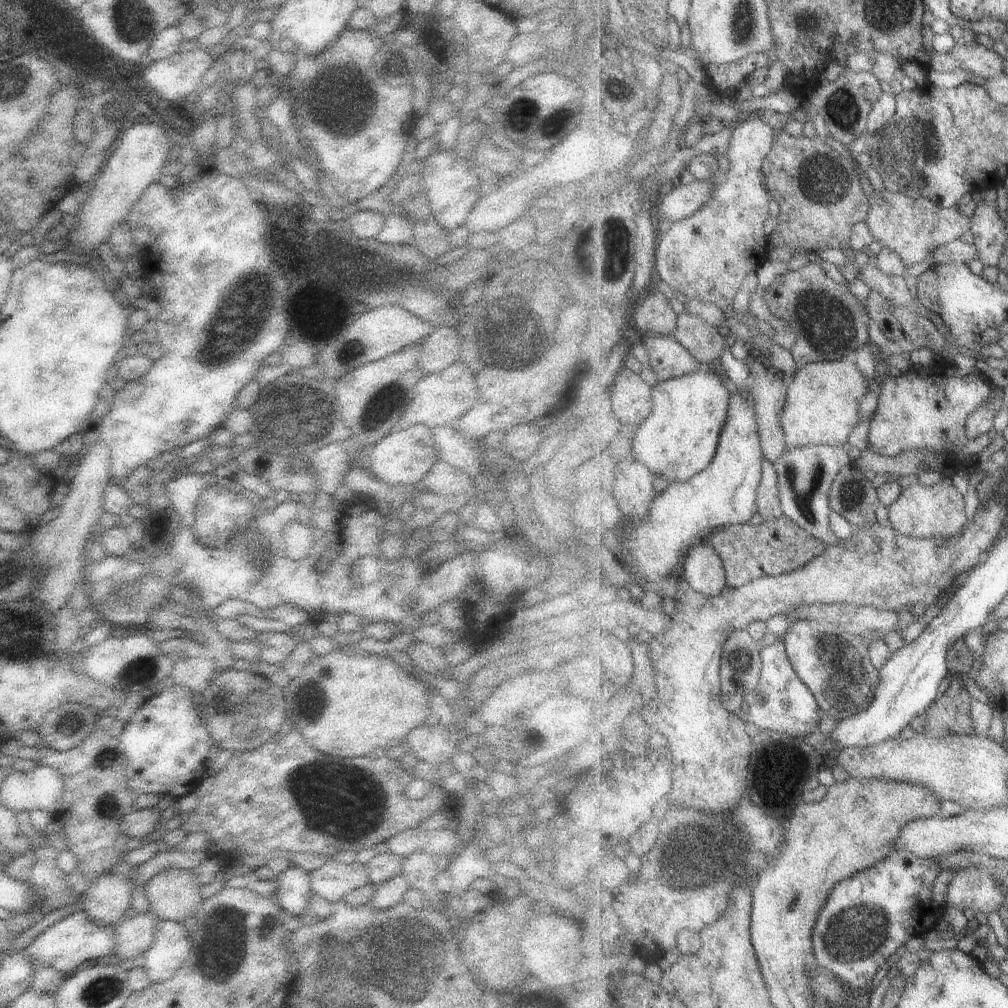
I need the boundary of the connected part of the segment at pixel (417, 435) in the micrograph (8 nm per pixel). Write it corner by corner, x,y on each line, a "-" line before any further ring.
415,424
405,430
391,432
375,446
369,462
371,474
374,474
379,482
384,482
387,487
402,484
415,486
423,480
423,476
427,476
431,467
437,462
437,448
433,444
429,426

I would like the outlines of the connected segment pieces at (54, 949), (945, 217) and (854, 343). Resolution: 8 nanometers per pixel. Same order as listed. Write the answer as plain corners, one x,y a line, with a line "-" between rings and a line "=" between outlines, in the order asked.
84,910
55,921
34,936
23,950
34,972
40,968
51,967
67,978
82,962
99,960
112,954
115,935
113,927
98,925
=
887,188
875,191
870,197
870,211
866,218
873,236
901,256
906,268
923,262
939,246
961,238
970,230
970,217
960,207
944,207
928,198
911,198
=
809,259
797,270
779,275
764,287
764,293
771,314
786,321
798,336
791,352
800,367
852,357
857,348
869,343
867,323
871,318
866,302
851,294
847,284
837,284
829,278
816,259

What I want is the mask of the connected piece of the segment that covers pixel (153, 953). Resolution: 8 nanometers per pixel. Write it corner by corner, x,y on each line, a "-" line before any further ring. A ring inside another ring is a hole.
160,920
155,927
151,946
140,962
151,983
169,980
191,948
190,932
175,921

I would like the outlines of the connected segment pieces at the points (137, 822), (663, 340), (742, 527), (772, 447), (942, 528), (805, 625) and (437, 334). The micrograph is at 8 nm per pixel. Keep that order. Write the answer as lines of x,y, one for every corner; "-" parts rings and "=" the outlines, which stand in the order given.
156,808
131,809
120,822
121,832
128,838
153,836
156,828
162,826
160,811
=
648,334
641,336
641,339
647,347
651,367
657,374
659,381
697,372
704,365
672,334
=
785,515
778,519
761,520
758,525
743,523
719,528
716,531
710,532
709,536
707,536
707,543
716,548
722,556
729,587
742,587
744,584
761,579
765,575
782,575
783,573
797,571
798,568
805,567
807,563
811,563
816,557
822,555
827,550
826,542
808,533
794,520
=
756,355
754,358
746,360
749,367
748,385
751,386
749,394
754,398
756,404
756,418
759,425
759,436
762,438
762,449
766,460
774,463
780,456
788,450
786,445
786,434
784,433
781,415
783,414
788,393
788,378
783,378
782,374
776,370
764,366
=
949,479
931,486
917,482
903,489
899,498
888,508
888,520
897,532
904,535
918,539
951,538
967,526
966,500
=
799,619
783,637
795,672
811,692
814,692
822,712
836,719
846,719
862,713
873,702
877,687
880,685
880,669
871,662
868,646
873,639
883,639
883,636
878,632
854,635
827,621
=
435,328
424,340
416,364
423,374
445,370
460,355
459,334
451,328

